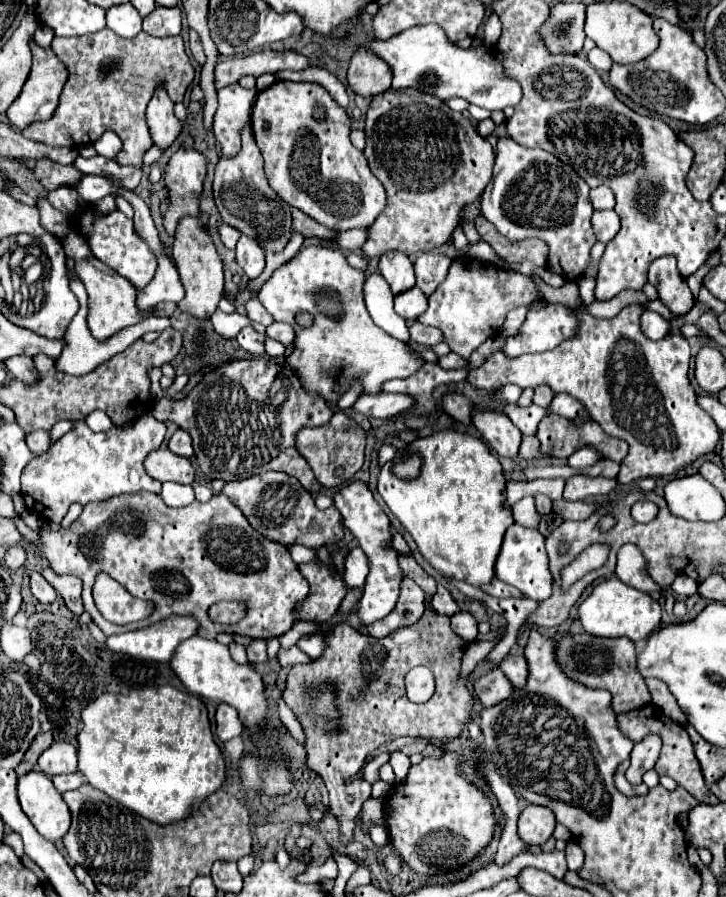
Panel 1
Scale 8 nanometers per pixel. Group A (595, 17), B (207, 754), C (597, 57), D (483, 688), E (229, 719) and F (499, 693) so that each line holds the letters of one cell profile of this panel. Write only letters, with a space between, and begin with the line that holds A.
A
B
C
D F
E

